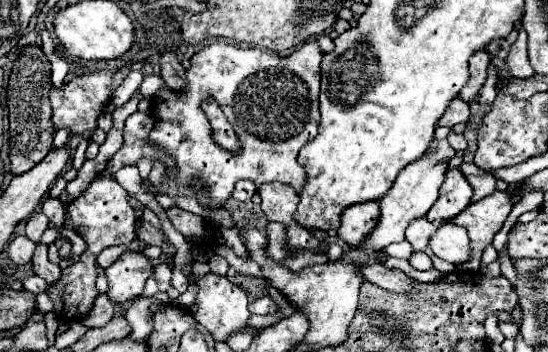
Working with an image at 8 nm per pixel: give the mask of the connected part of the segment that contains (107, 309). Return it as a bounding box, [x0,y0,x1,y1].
[83,293,115,327]

